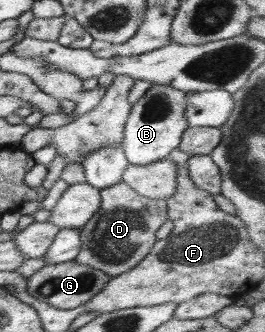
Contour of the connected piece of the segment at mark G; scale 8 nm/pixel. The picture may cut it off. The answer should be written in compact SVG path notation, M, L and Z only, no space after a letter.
M76 259L59 264L48 264L27 278L27 293L40 302L61 310L71 310L90 302L107 285L111 275L101 270L79 264Z

